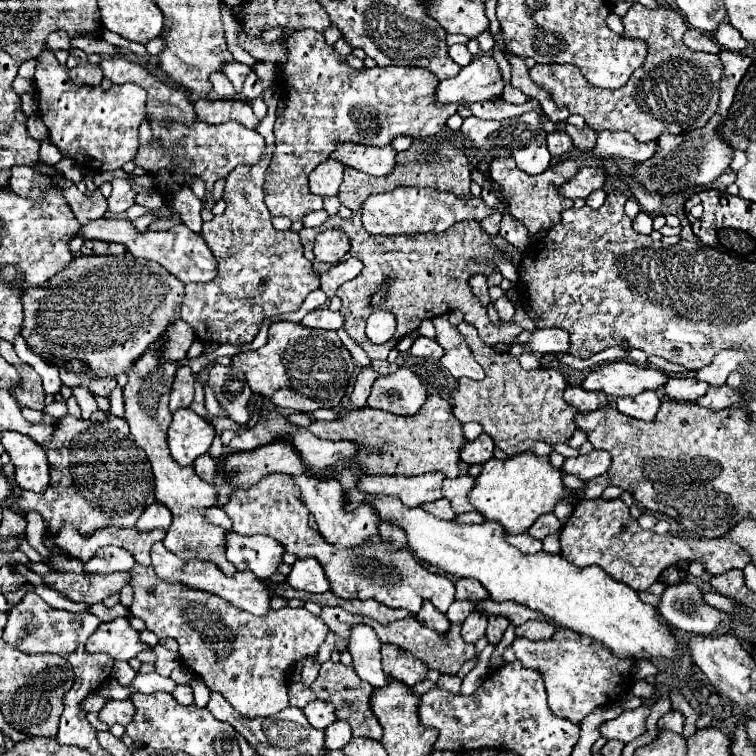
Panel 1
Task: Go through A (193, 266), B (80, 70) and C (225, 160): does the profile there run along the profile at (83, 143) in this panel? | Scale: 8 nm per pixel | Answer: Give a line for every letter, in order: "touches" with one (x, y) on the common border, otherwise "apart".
A: apart
B: touches (78, 84)
C: touches (136, 152)

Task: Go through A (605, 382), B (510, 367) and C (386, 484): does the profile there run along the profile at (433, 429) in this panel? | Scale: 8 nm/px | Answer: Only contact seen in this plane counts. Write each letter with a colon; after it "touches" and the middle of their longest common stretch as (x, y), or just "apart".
A: apart
B: touches (451, 404)
C: touches (409, 475)

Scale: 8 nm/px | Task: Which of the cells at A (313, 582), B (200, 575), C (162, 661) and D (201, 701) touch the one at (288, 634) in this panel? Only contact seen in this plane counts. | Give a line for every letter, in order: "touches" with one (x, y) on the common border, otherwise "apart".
A: apart
B: touches (209, 592)
C: touches (179, 659)
D: touches (204, 682)

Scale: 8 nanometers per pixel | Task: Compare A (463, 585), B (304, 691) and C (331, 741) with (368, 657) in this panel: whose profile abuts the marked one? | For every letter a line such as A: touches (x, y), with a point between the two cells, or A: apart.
A: apart
B: apart
C: apart

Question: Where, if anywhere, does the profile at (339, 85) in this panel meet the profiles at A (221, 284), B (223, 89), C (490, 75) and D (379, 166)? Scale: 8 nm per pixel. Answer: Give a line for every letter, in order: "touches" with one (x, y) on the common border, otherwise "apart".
A: touches (266, 170)
B: apart
C: touches (443, 103)
D: touches (358, 143)

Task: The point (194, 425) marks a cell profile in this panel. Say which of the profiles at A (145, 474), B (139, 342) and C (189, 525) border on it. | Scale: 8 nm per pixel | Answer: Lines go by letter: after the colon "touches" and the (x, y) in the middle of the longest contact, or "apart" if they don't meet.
A: apart
B: apart
C: touches (169, 449)

